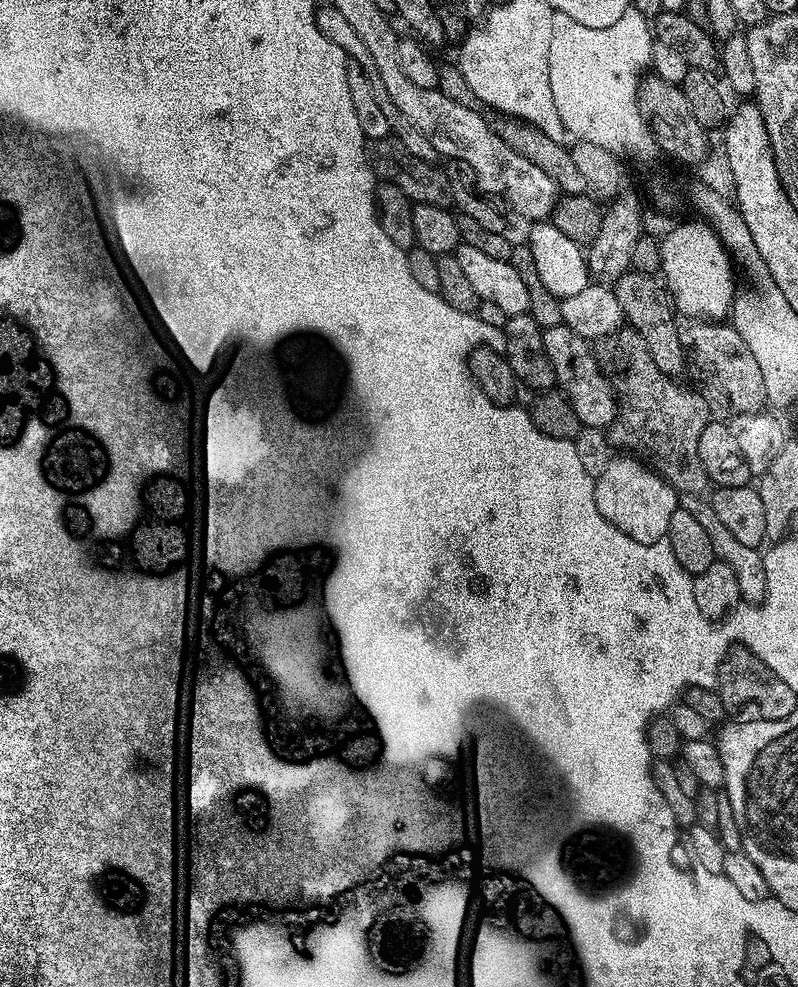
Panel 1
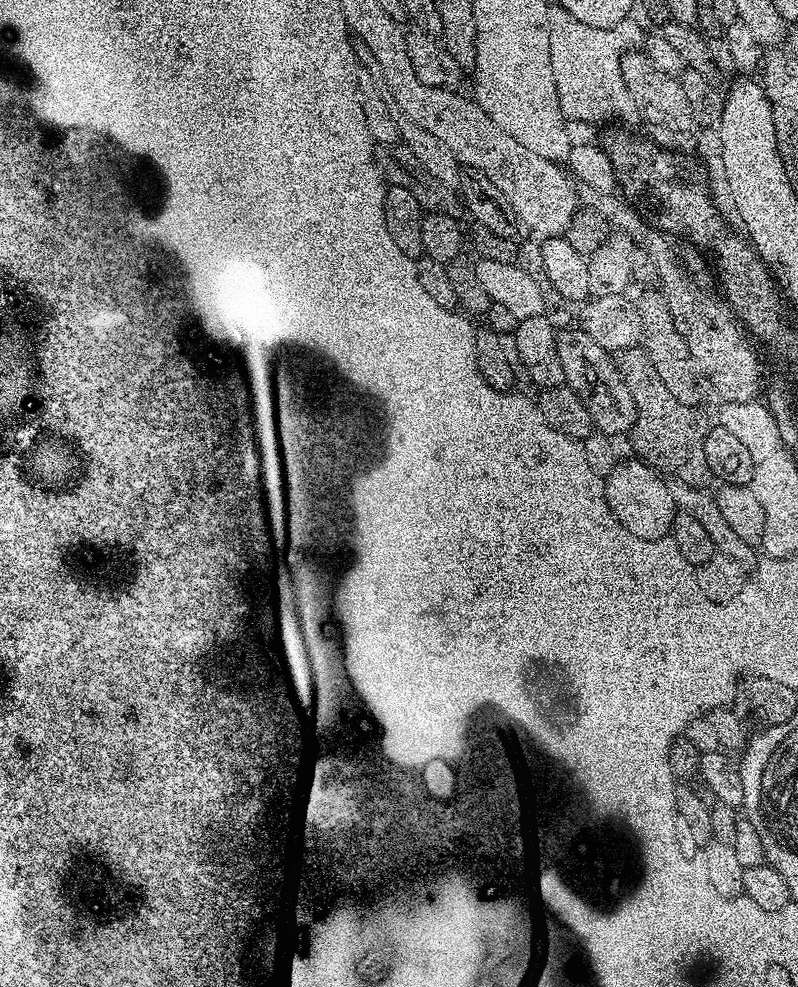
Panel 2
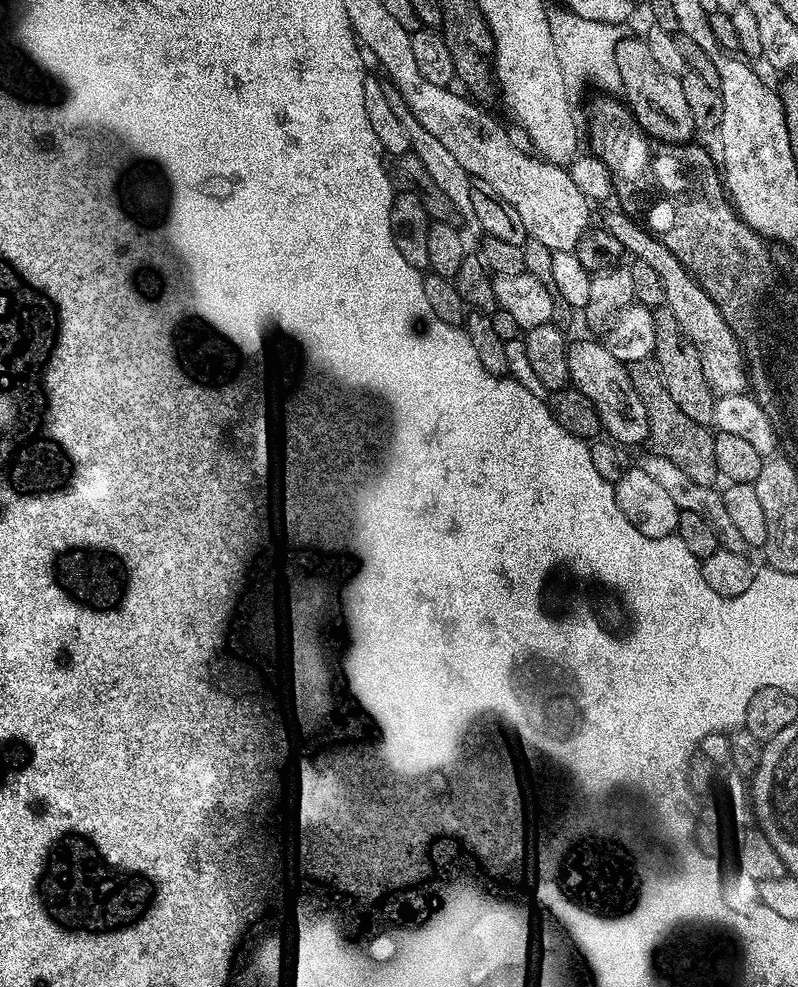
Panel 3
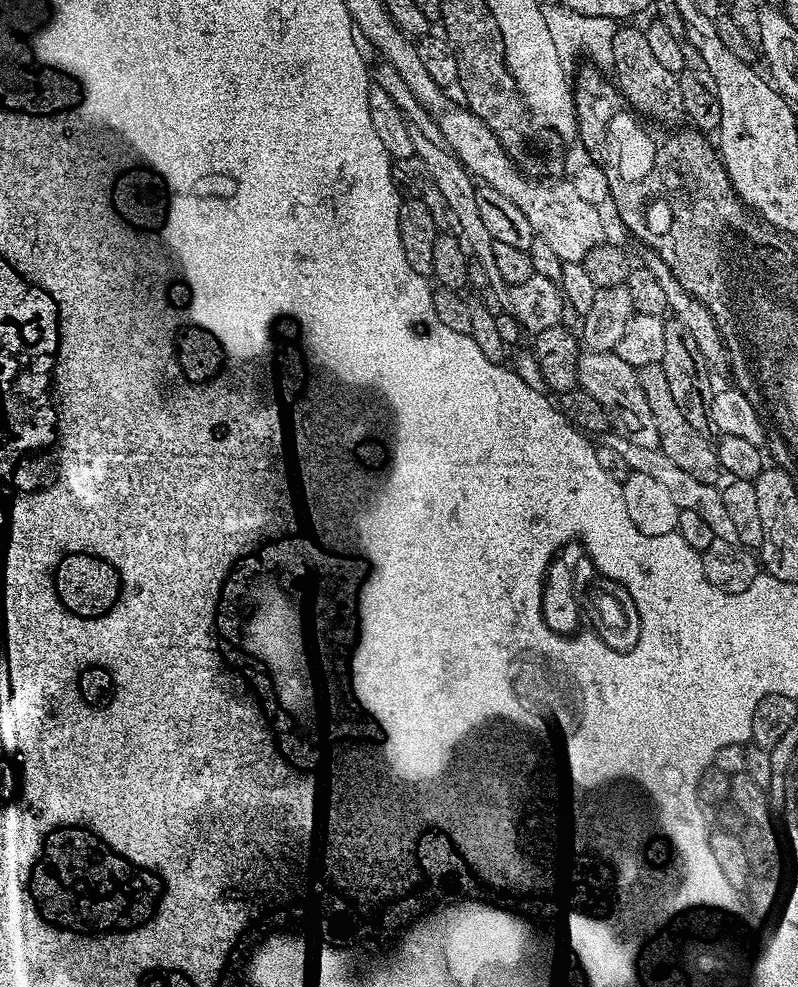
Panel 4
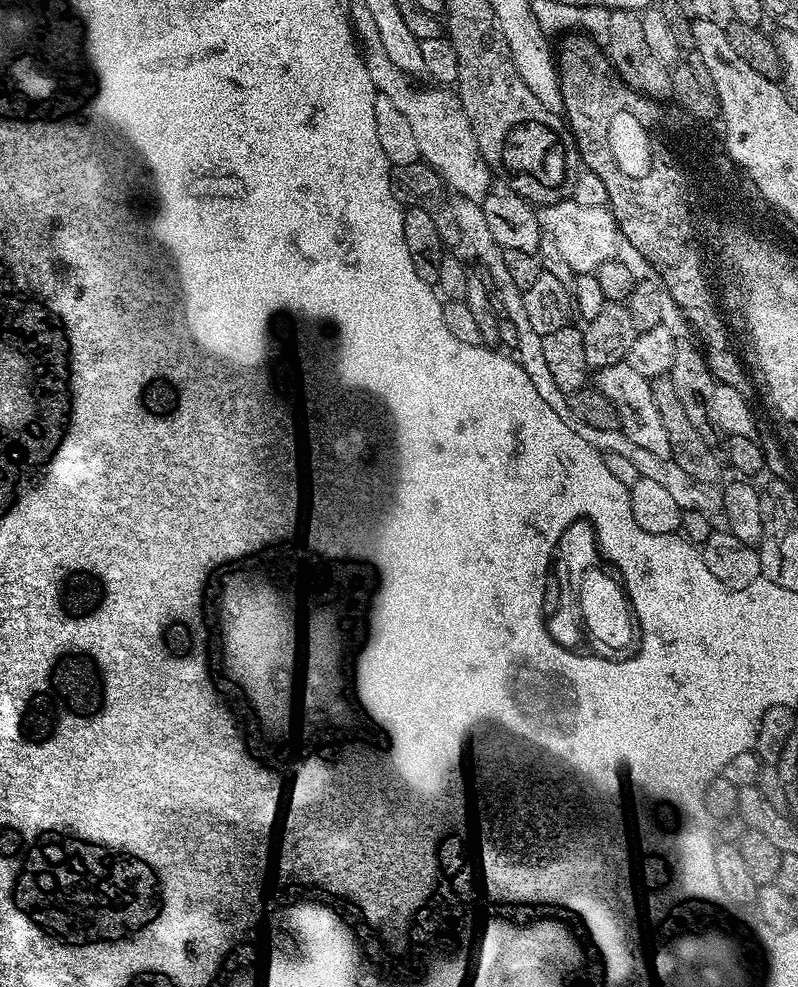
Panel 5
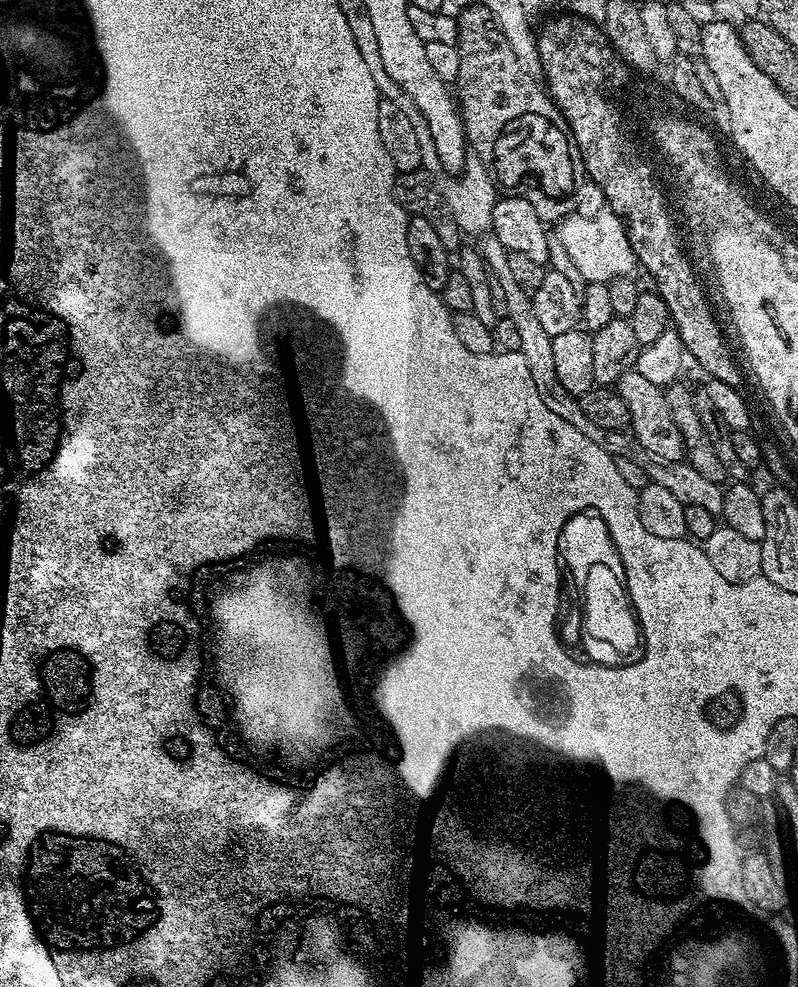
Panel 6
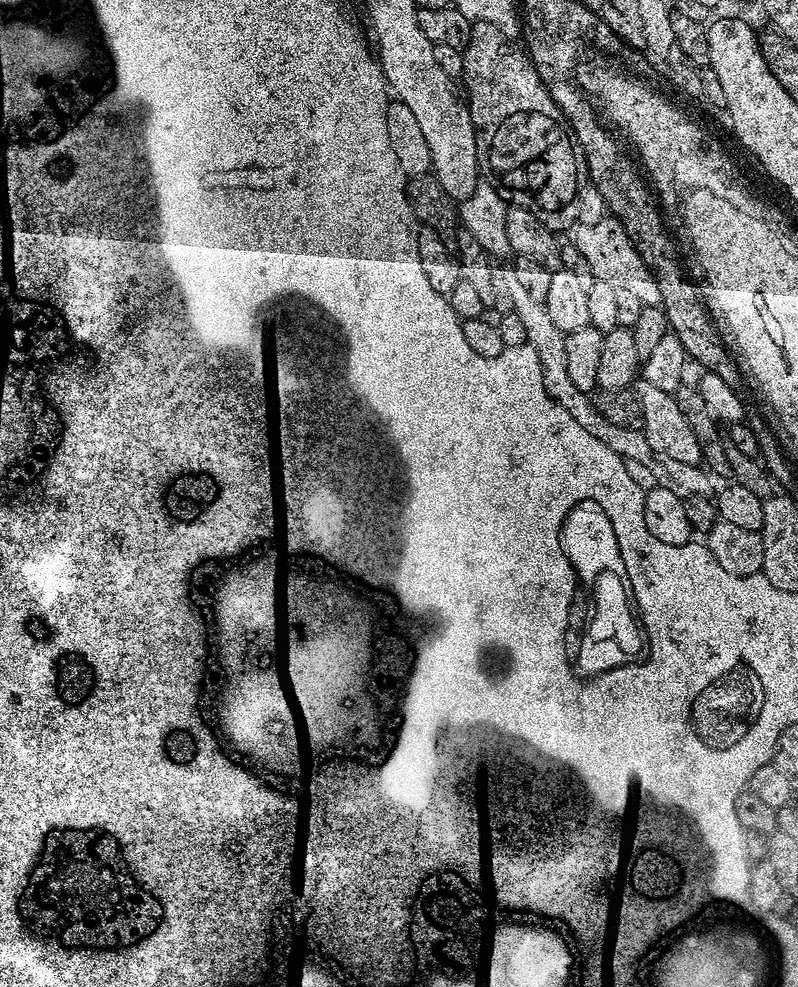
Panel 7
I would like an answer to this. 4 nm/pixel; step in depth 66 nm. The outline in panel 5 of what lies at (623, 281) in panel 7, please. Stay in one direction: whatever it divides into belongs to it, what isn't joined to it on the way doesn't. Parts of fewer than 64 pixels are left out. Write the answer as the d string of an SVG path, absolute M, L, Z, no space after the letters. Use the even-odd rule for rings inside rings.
M574 199L557 200L555 204L546 204L539 209L538 219L543 235L552 239L552 244L556 247L558 255L564 259L564 264L568 268L573 268L573 273L595 273L602 262L610 262L617 259L616 252L622 248L621 232L616 227L615 218L607 207L599 208L598 206L578 206Z

